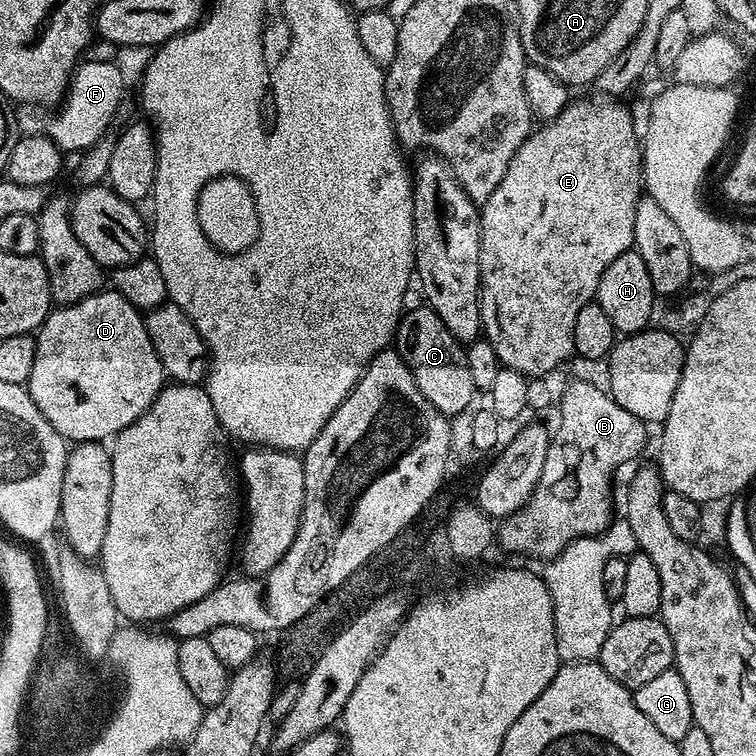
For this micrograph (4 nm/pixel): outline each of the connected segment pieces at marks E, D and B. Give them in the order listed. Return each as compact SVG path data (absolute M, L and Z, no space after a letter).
M596 98L600 100L576 100L573 99L562 110L562 114L558 114L558 118L541 123L539 127L533 131L532 135L526 138L526 142L522 142L522 146L518 146L518 154L514 154L514 158L510 162L510 166L506 170L506 178L502 178L502 182L498 186L498 190L494 190L494 194L490 194L490 198L480 208L480 322L482 325L482 336L490 342L490 346L494 346L494 350L498 354L501 365L506 368L518 370L523 376L529 378L544 378L552 372L564 359L574 352L574 318L578 318L578 310L582 310L582 306L593 303L596 291L598 290L598 282L602 278L602 274L606 270L606 266L610 266L610 262L614 262L614 258L621 256L623 252L629 251L633 247L632 239L634 238L634 210L638 206L642 195L642 140L636 136L636 124L632 121L632 116L623 108L623 103L617 102L612 98Z
M101 290L73 304L53 307L35 337L34 366L26 387L30 398L34 398L34 406L42 410L42 418L46 418L66 442L111 441L138 419L166 386L164 367L158 362L154 342L150 342L144 316L115 290Z
M576 380L561 396L559 393L560 425L557 426L556 432L554 428L551 433L546 462L536 483L536 489L520 509L499 521L498 544L506 551L521 552L524 556L537 556L540 562L547 562L555 558L570 542L583 536L598 534L612 523L612 475L643 450L644 443L648 440L649 429L643 420L634 418L630 410L622 410L622 406L618 406L618 402L614 402L601 385L600 388L596 384Z

